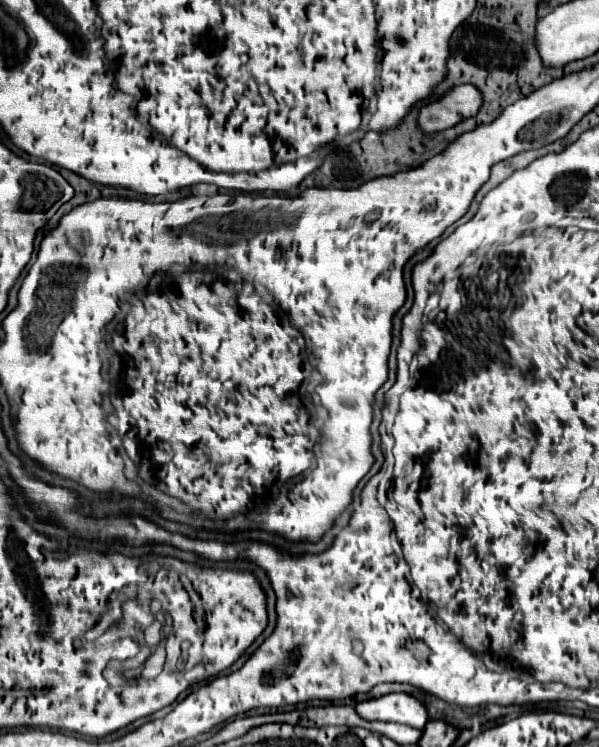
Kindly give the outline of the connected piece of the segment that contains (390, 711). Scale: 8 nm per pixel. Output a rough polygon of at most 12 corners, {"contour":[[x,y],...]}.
{"contour":[[385,694],[355,706],[365,720],[423,730],[427,708],[409,694]]}

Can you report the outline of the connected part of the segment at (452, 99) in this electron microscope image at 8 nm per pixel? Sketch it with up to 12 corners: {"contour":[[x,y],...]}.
{"contour":[[467,84],[419,110],[417,124],[433,134],[471,118],[481,92]]}

